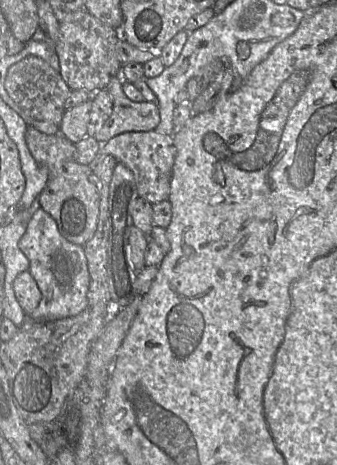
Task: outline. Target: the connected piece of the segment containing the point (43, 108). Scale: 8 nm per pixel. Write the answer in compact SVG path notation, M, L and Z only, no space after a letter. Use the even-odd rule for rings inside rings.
M28 56L13 64L5 78L5 89L10 98L33 119L60 126L65 112L64 103L71 89L61 74L37 56Z

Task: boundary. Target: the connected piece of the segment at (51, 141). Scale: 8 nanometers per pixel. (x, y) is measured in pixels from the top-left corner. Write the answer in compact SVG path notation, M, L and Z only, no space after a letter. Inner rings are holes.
M27 126L25 140L35 161L47 168L48 179L38 196L40 208L56 222L59 233L69 242L84 246L94 235L99 216L99 194L88 165L76 161L76 146L61 133L47 135Z

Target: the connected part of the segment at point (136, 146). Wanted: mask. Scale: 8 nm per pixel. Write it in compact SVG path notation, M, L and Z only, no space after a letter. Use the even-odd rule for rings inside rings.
M155 130L126 132L101 144L99 154L111 155L117 162L131 170L140 197L151 204L168 200L172 169L177 152L172 135L161 134Z

